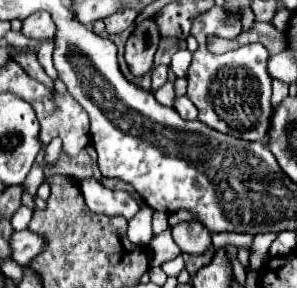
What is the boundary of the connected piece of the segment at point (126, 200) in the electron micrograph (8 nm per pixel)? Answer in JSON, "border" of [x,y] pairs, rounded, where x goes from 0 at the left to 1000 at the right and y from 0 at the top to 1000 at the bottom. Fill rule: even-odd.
{"border":[[[290,615],[269,628],[269,656],[283,670],[283,712],[303,740],[350,747],[411,747],[438,760],[465,733],[458,691],[431,663],[377,663],[343,649],[343,635],[316,615]]]}

